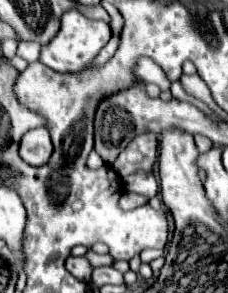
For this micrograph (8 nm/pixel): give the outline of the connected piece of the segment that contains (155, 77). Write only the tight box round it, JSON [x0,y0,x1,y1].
[134,57,170,91]

